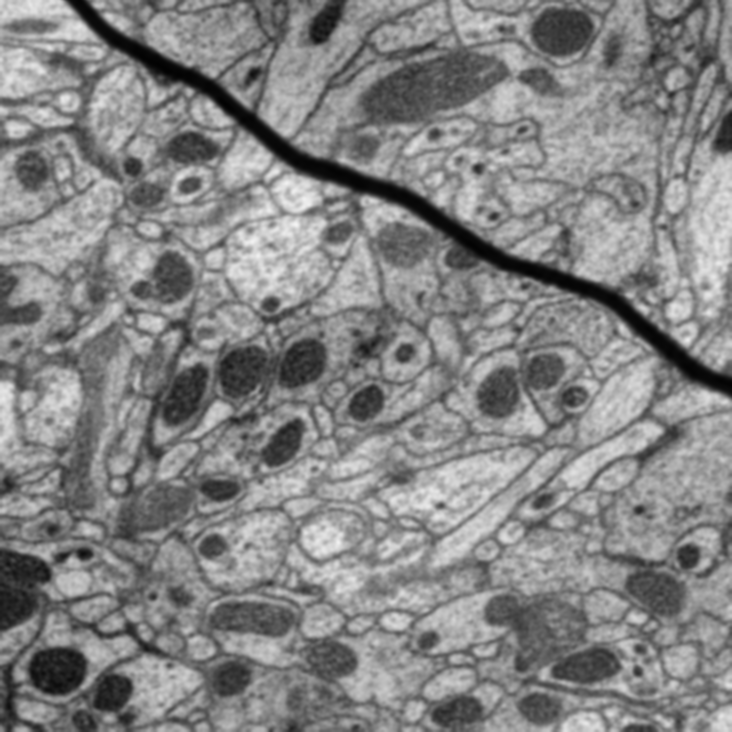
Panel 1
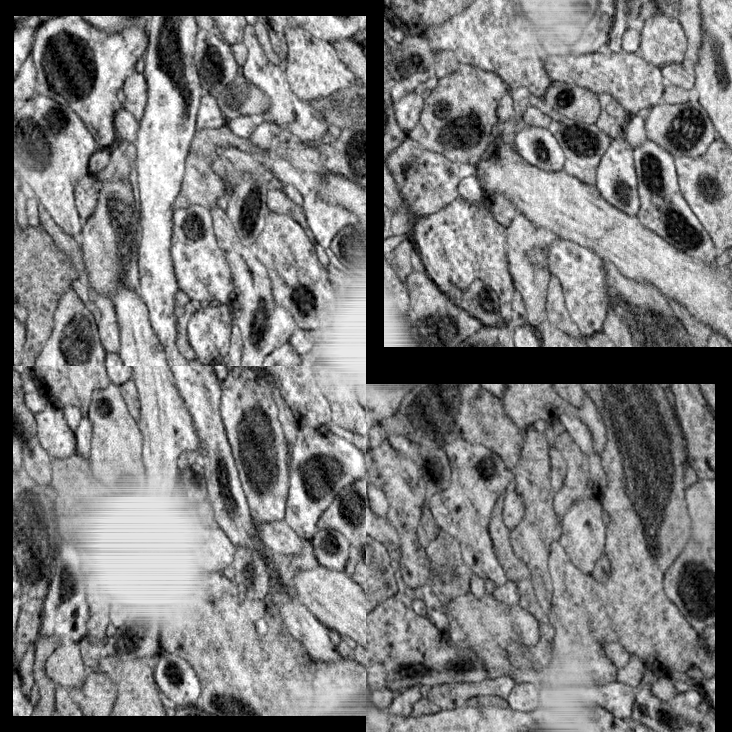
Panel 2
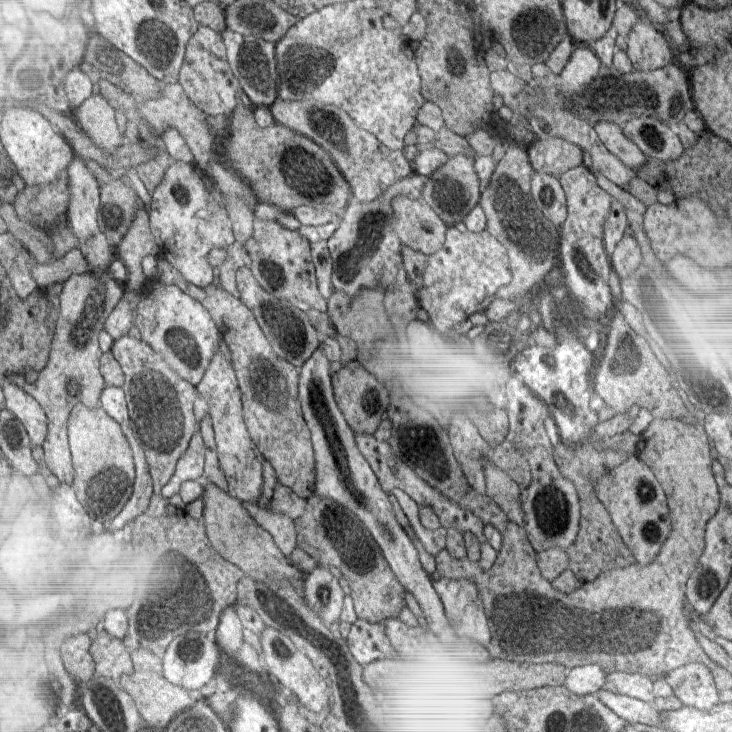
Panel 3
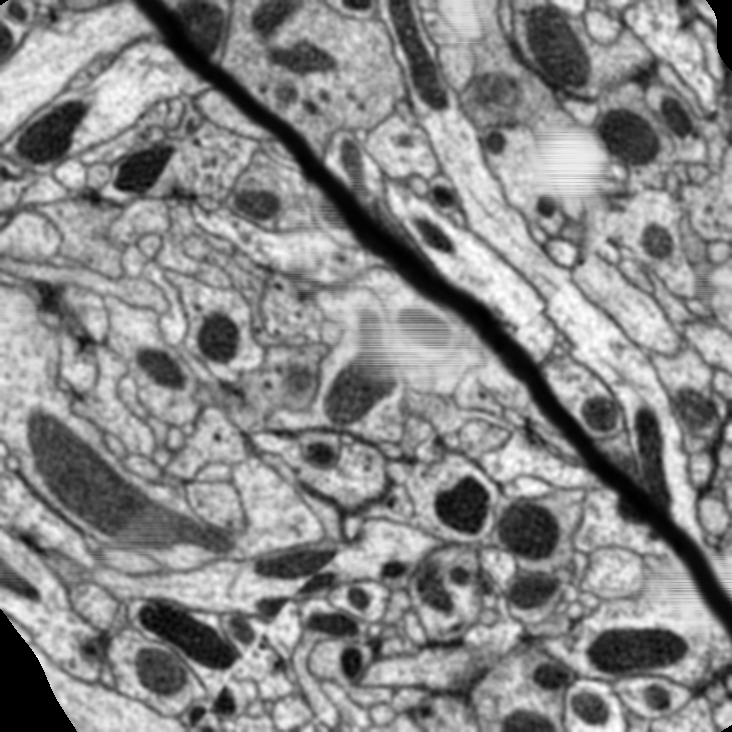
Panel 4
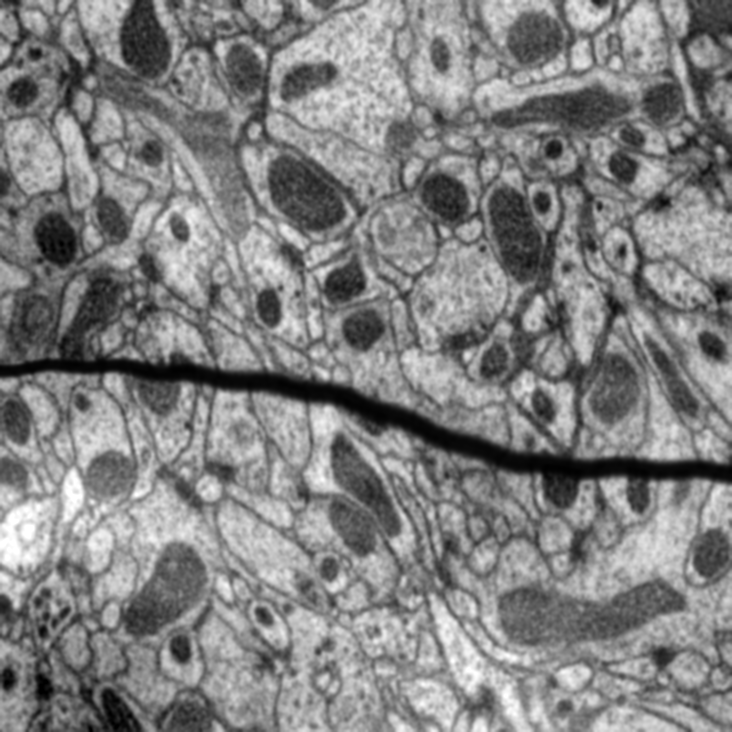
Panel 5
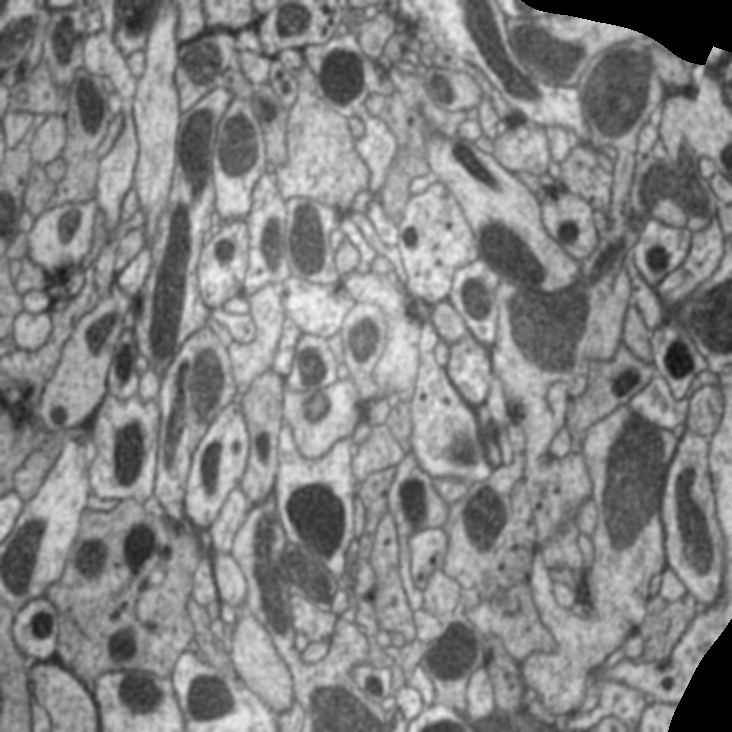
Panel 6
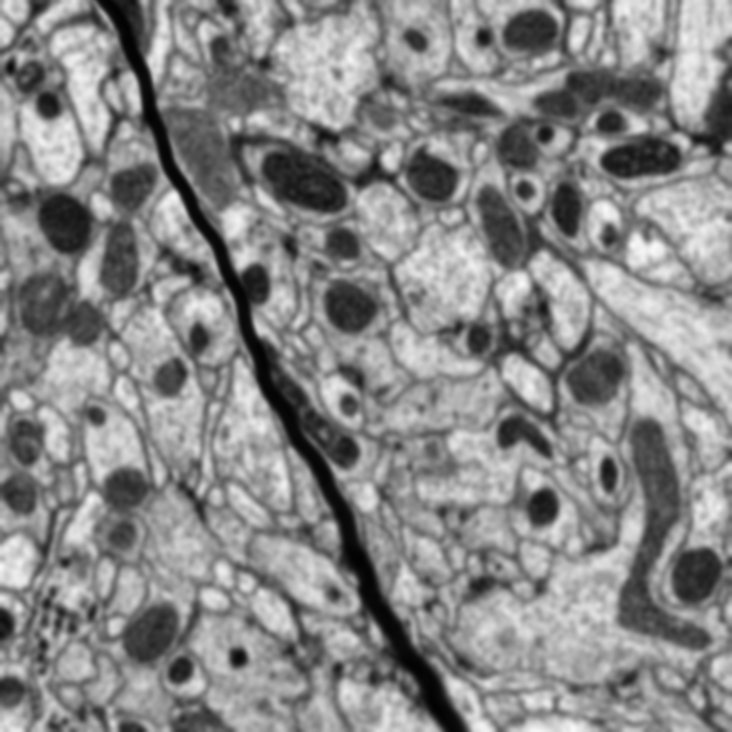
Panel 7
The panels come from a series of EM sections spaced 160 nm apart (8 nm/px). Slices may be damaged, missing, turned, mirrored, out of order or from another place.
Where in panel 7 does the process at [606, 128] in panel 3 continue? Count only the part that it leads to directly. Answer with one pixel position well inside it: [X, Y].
[656, 161]

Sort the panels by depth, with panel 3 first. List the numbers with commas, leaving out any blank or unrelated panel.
3, 5, 7, 1, 2, 4, 6

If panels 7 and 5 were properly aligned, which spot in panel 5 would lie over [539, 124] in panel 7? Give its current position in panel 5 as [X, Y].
[547, 129]

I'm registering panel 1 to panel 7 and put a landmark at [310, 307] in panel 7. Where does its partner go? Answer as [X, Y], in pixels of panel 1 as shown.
[305, 397]

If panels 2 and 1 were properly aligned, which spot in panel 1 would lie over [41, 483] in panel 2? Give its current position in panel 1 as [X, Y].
[503, 698]

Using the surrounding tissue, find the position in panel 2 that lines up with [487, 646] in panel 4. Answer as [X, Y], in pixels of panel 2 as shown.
[449, 34]

